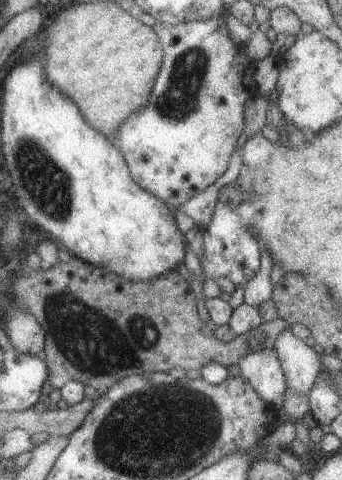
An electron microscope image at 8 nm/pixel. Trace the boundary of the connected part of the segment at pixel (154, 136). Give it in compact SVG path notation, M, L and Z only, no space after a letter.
M226 16L178 25L158 22L155 30L163 40L166 62L151 96L151 106L145 112L131 116L114 141L125 152L135 180L149 192L154 192L165 204L175 208L205 192L229 170L233 154L237 152L237 144L248 125L247 102L260 90L258 68L249 56L248 47L233 40Z

